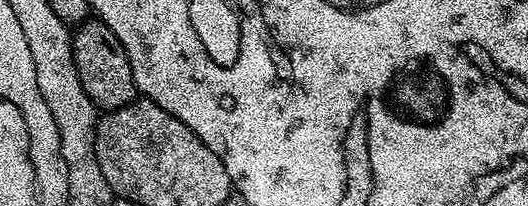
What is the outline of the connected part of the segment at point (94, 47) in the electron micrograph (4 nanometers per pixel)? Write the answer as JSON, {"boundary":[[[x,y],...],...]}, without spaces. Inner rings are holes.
{"boundary":[[[88,21],[80,23],[74,28],[71,36],[71,60],[75,63],[77,77],[85,89],[85,93],[100,112],[116,111],[118,107],[124,107],[127,103],[131,103],[136,99],[137,88],[133,77],[133,69],[129,65],[129,57],[121,45],[121,41],[117,41],[114,33],[103,23]]]}

